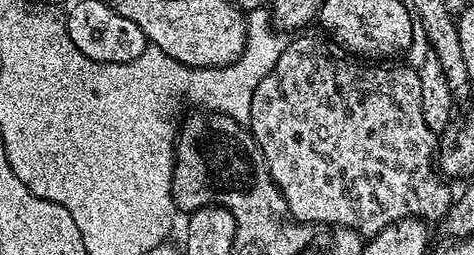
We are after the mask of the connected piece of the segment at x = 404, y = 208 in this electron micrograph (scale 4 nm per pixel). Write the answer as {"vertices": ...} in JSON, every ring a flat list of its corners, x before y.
{"vertices":[[319,38,288,41,281,60,265,76,267,102,257,88,247,123,257,122,259,130,267,126,265,160,272,180,283,191,291,217,296,222,344,226,364,236,406,218,442,220,451,207,453,190,435,167,437,136,425,125,421,112,418,69,408,64,364,64,340,46]]}

